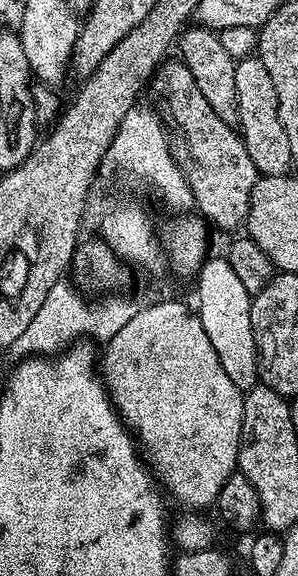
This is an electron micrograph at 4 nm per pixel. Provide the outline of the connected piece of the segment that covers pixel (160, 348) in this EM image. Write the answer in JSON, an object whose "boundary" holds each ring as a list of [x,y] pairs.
{"boundary":[[[164,300],[148,306],[143,305],[139,307],[136,314],[132,314],[132,318],[125,326],[120,326],[120,330],[111,340],[105,341],[104,348],[106,348],[106,353],[103,356],[101,353],[100,356],[100,375],[107,392],[110,394],[110,400],[117,408],[122,421],[130,429],[155,477],[168,492],[170,490],[174,494],[176,499],[191,504],[194,507],[191,509],[202,510],[198,508],[206,508],[209,504],[211,507],[217,501],[219,494],[222,492],[222,487],[228,482],[228,478],[235,475],[238,467],[240,434],[244,422],[244,402],[242,401],[244,394],[238,389],[236,382],[232,382],[232,378],[228,378],[224,366],[220,366],[220,358],[216,358],[216,350],[212,347],[212,341],[208,338],[208,334],[204,334],[204,326],[200,322],[197,311],[193,307],[188,308],[184,303],[176,300]]]}

